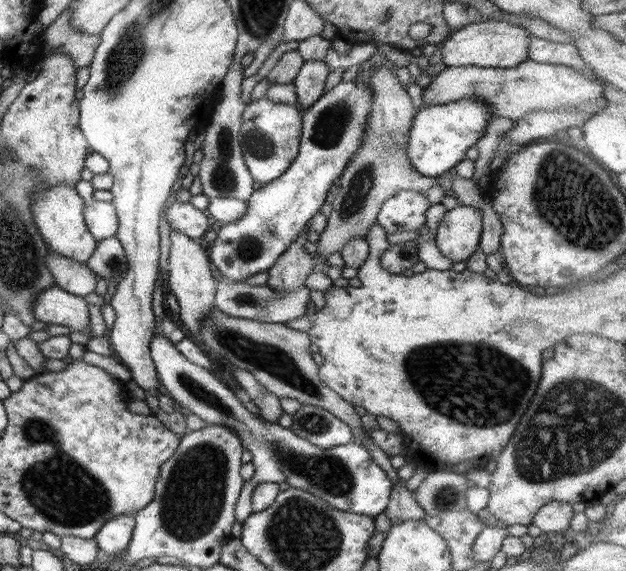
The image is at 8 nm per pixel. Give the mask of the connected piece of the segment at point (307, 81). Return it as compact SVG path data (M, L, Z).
M313 60L302 65L293 81L301 112L306 111L323 94L324 79L328 73L324 62Z

